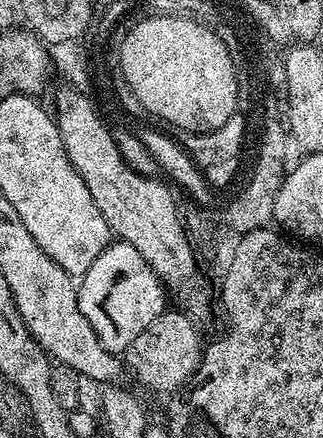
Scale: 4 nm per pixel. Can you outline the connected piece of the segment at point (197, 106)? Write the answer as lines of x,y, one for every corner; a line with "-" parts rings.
192,18
145,19
124,33
120,50
123,78
150,117
193,134
221,128
241,102
238,74
227,62
227,50
201,26

